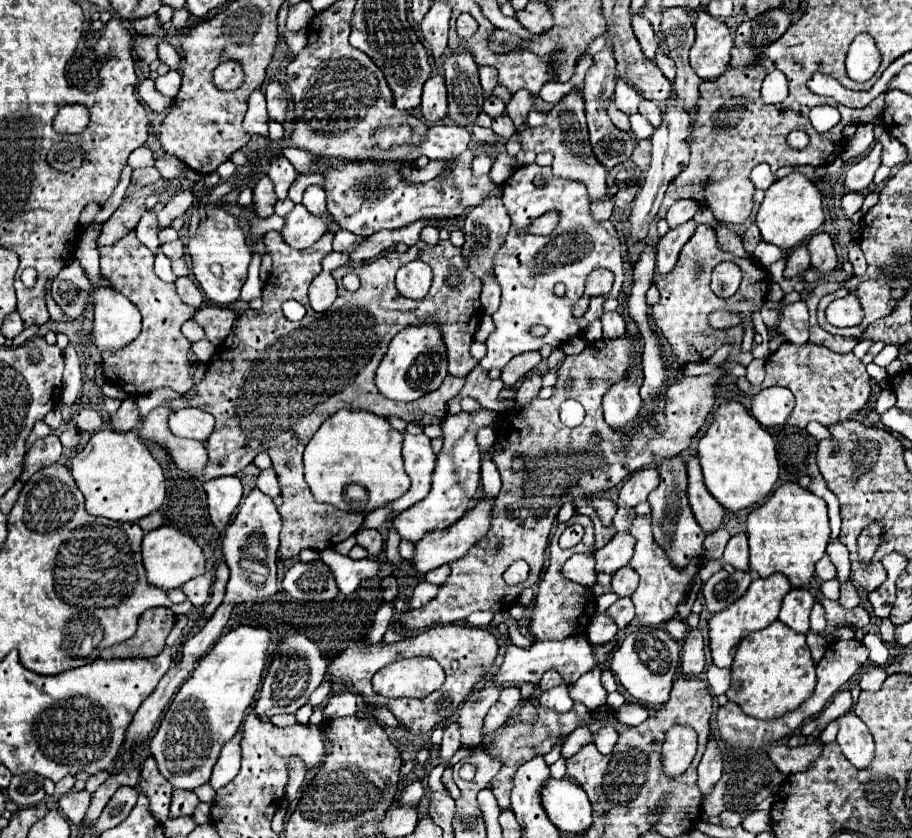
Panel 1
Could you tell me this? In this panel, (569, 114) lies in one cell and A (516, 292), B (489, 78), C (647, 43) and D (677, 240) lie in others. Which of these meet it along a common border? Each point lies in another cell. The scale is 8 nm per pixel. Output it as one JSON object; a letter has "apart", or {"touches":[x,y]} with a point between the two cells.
{"A":{"touches":[572,180]},"B":"apart","C":"apart","D":"apart"}

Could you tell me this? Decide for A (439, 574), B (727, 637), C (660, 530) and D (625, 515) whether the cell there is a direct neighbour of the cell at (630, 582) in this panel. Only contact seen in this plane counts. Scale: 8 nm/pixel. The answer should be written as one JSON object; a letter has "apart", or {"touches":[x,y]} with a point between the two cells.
{"A":"apart","B":"apart","C":"apart","D":"apart"}

